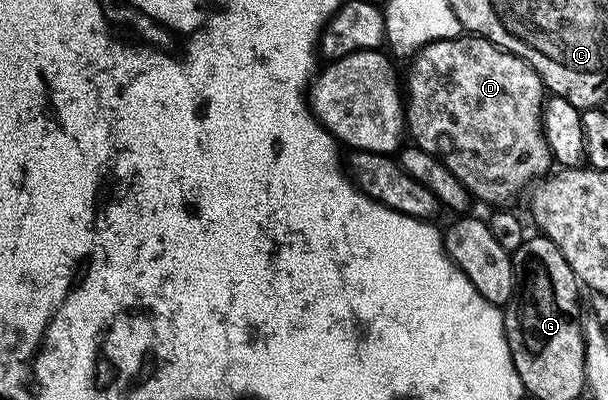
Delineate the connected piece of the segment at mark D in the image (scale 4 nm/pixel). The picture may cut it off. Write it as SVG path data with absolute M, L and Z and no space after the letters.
M464 33L455 39L438 39L424 47L410 60L407 75L405 71L405 131L410 142L416 147L425 149L425 153L436 155L442 163L465 185L476 200L484 199L491 205L507 205L519 190L530 188L536 181L544 178L552 170L553 156L547 139L543 135L543 104L545 88L538 73L524 59L508 51L502 51L495 43L482 39L479 35Z

